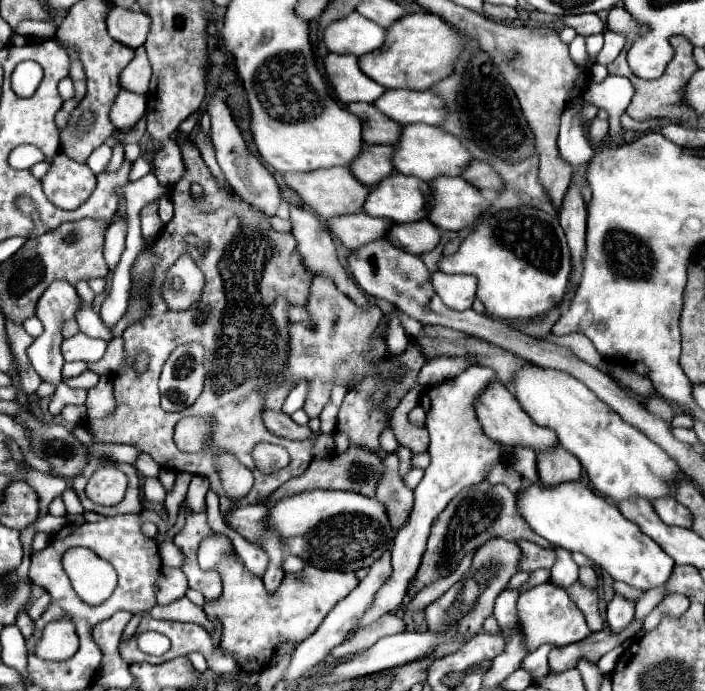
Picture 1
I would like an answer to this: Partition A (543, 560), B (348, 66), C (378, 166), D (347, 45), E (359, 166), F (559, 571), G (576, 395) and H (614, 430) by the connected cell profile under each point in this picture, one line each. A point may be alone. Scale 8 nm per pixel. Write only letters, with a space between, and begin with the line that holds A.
A
B
C E
D
F
G H

